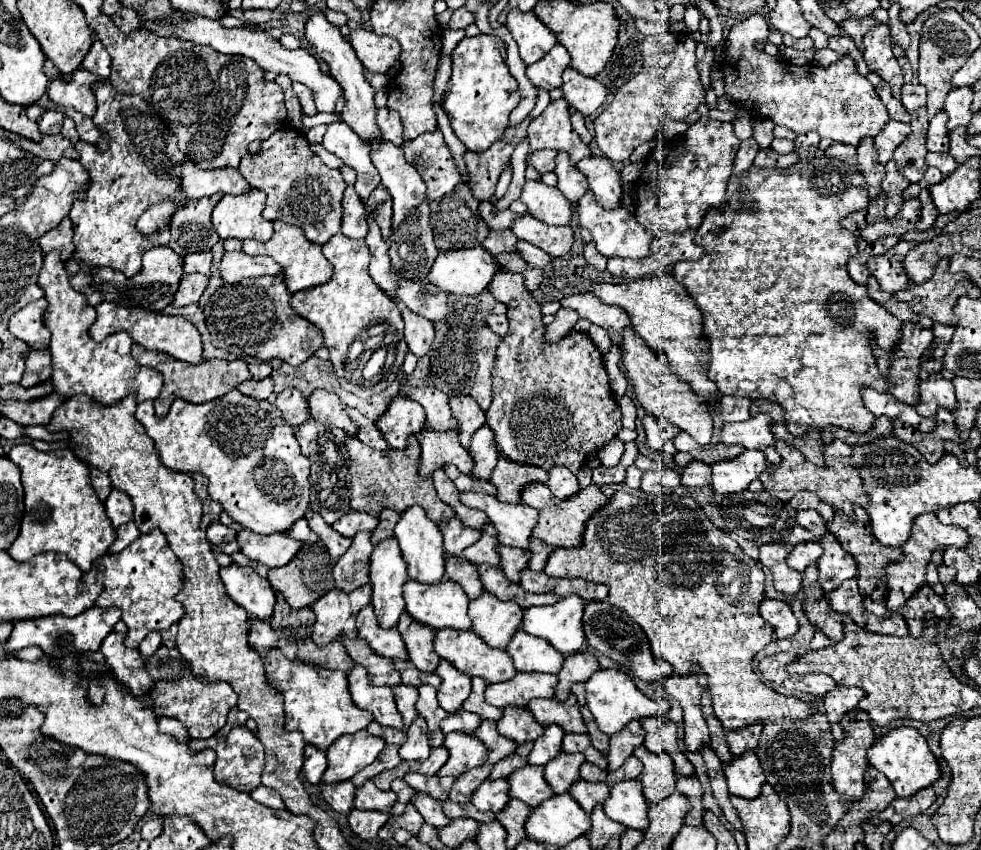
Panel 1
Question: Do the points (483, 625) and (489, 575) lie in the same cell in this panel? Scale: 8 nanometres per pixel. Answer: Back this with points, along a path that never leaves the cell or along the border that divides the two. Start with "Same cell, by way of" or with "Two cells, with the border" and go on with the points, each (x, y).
Two cells, with the border (485, 590), (502, 601), (512, 600), (525, 610)

